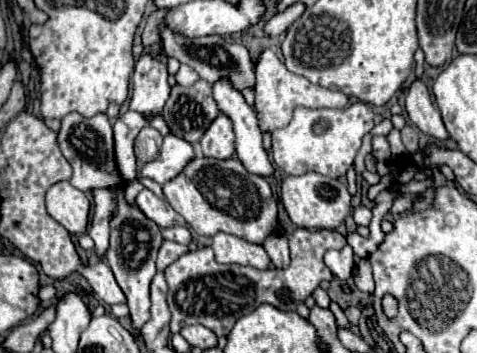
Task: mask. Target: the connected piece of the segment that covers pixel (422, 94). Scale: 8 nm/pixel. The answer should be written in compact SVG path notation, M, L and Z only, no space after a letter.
M414 81L408 95L406 95L406 111L410 121L424 131L426 135L434 137L436 141L446 141L450 135L442 123L438 107L432 103L430 93L422 81Z

